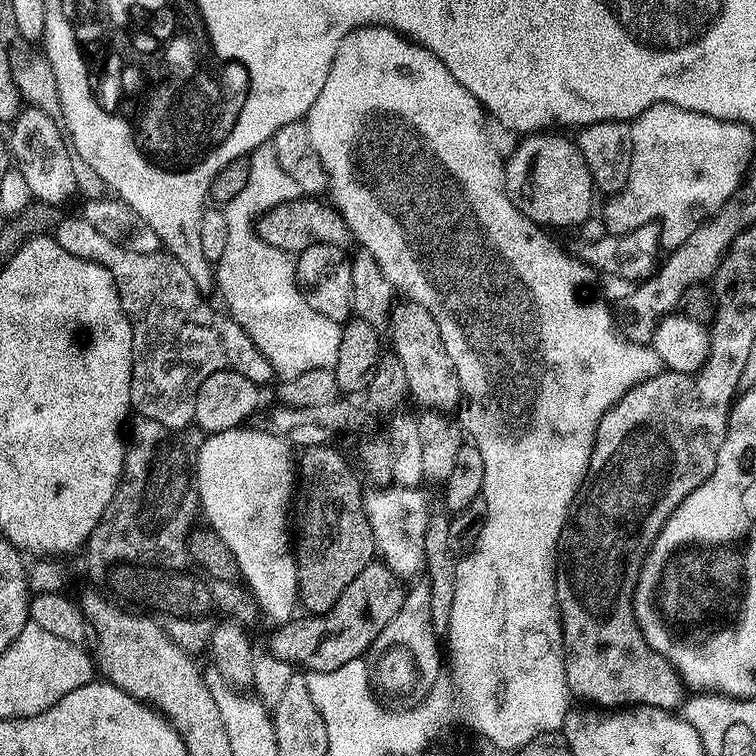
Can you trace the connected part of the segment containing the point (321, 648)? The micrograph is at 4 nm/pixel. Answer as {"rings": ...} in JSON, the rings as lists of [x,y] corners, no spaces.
{"rings":[[[373,562],[342,590],[342,598],[325,616],[305,615],[305,620],[293,618],[279,625],[272,636],[270,650],[278,658],[290,665],[299,666],[308,672],[326,672],[336,670],[346,663],[361,658],[371,648],[374,638],[386,630],[386,622],[402,610],[406,591],[405,581],[396,576],[382,562]]]}

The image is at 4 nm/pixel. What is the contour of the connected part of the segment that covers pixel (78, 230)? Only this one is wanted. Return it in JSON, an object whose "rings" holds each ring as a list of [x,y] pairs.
{"rings":[[[71,214],[65,215],[64,221],[59,224],[54,233],[54,239],[58,242],[58,246],[62,246],[62,250],[66,250],[66,254],[74,254],[74,258],[82,258],[89,260],[95,264],[101,264],[102,267],[108,268],[110,274],[114,278],[114,286],[118,290],[118,298],[122,302],[122,310],[126,314],[126,318],[132,327],[132,381],[130,382],[130,402],[132,403],[131,411],[137,417],[145,416],[154,422],[162,422],[162,426],[179,430],[187,424],[191,425],[194,421],[194,402],[198,394],[198,386],[202,386],[202,382],[206,382],[206,378],[210,378],[210,374],[215,372],[237,372],[242,374],[242,378],[250,378],[250,382],[267,386],[271,380],[274,380],[272,364],[262,354],[262,350],[258,350],[258,346],[254,346],[252,339],[246,334],[246,330],[242,330],[240,321],[232,319],[231,316],[225,314],[219,307],[211,308],[207,304],[205,293],[198,290],[198,286],[194,286],[193,280],[190,278],[190,273],[182,266],[182,262],[178,262],[178,258],[168,255],[163,250],[156,251],[150,254],[138,254],[132,250],[126,250],[118,244],[118,242],[110,242],[110,238],[98,234],[98,230],[94,230],[94,226],[90,226],[90,222],[84,220],[83,215]]]}

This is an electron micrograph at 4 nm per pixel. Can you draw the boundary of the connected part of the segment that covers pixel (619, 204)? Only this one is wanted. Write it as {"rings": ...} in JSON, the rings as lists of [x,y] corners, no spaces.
{"rings":[[[655,104],[631,121],[631,126],[632,157],[628,185],[620,193],[613,195],[609,199],[612,201],[604,208],[609,233],[625,236],[635,228],[641,228],[643,224],[660,222],[667,208],[673,226],[682,227],[684,219],[688,216],[688,204],[684,201],[688,196],[688,184],[700,184],[700,209],[696,212],[696,220],[700,222],[719,212],[741,191],[740,183],[743,182],[744,175],[752,164],[752,136],[754,136],[753,129],[746,127],[745,124],[710,118],[706,114],[691,112],[673,104]]]}

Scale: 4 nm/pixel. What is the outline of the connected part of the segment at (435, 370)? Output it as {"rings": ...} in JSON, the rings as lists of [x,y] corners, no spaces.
{"rings":[[[407,298],[401,301],[401,304],[400,301],[393,303],[391,308],[390,348],[396,353],[398,362],[402,362],[402,370],[406,370],[408,396],[416,399],[421,404],[419,407],[424,410],[455,409],[461,403],[462,393],[454,362],[450,362],[450,354],[446,354],[446,346],[442,342],[442,330],[438,330],[438,322],[434,322],[426,306]]]}

